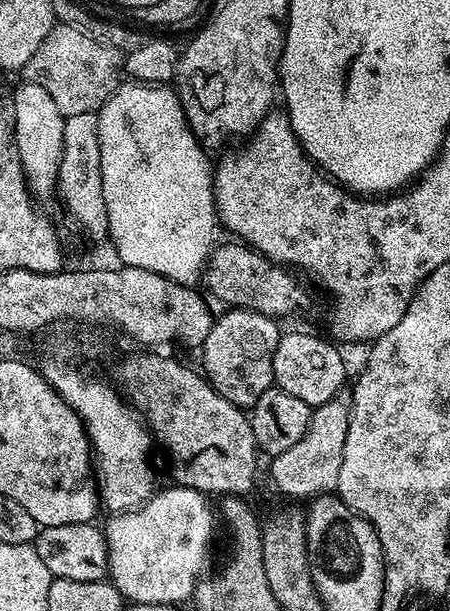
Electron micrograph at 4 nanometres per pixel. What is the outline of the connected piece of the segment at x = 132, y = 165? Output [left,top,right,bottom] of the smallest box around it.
[97,80,218,287]

